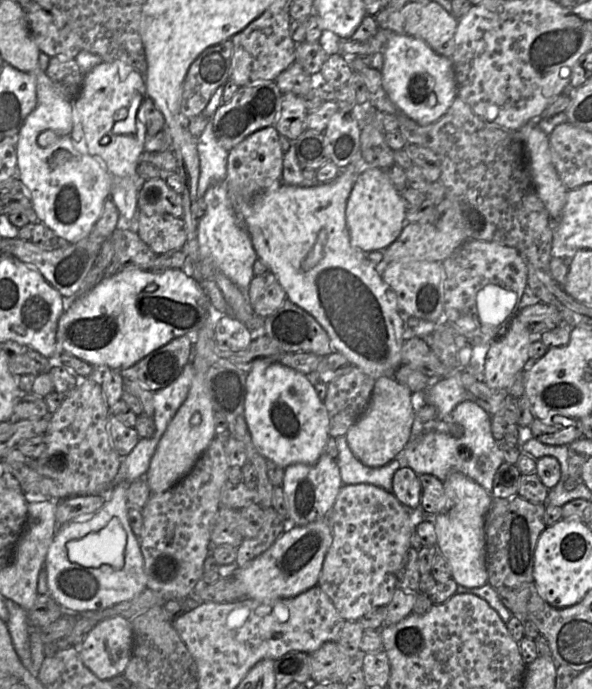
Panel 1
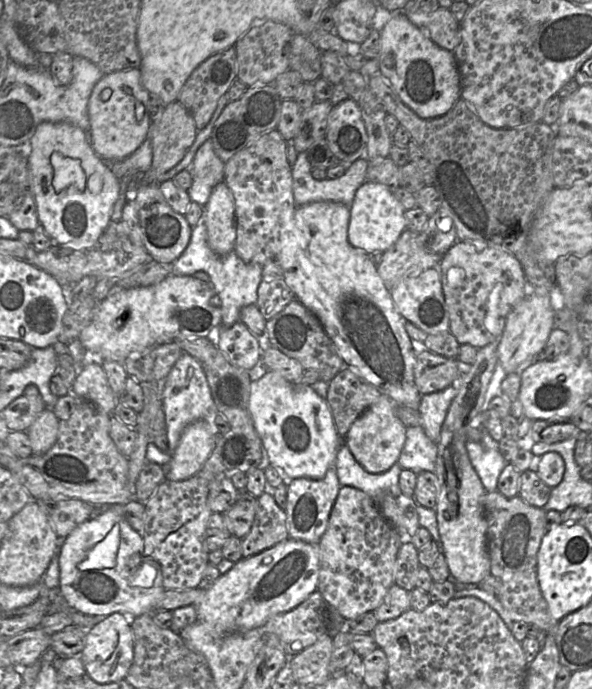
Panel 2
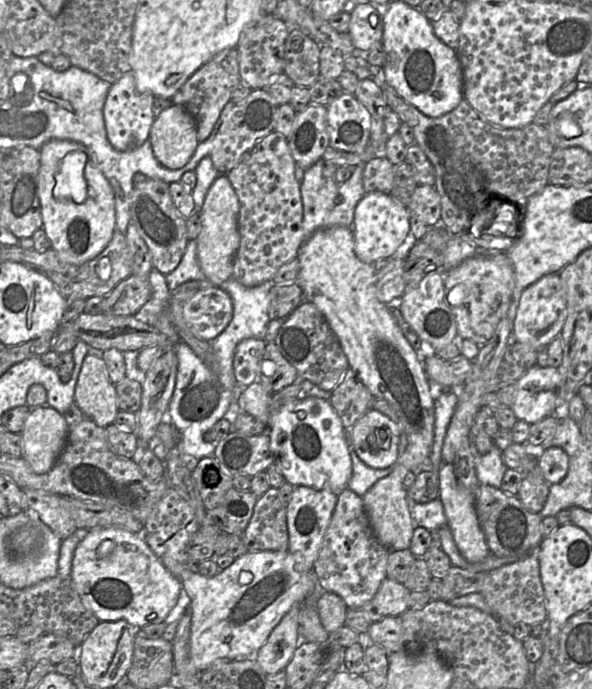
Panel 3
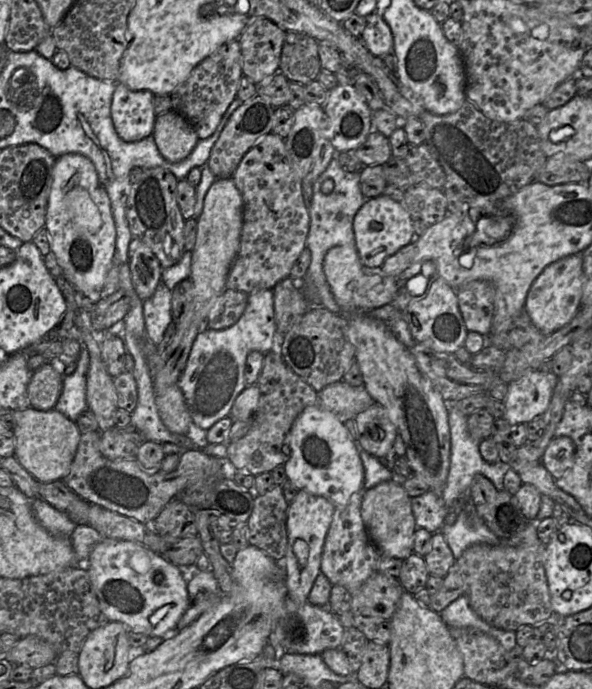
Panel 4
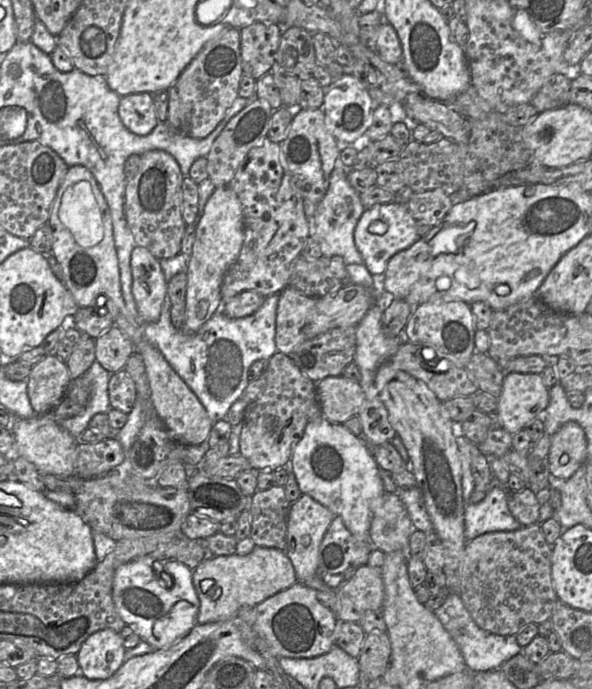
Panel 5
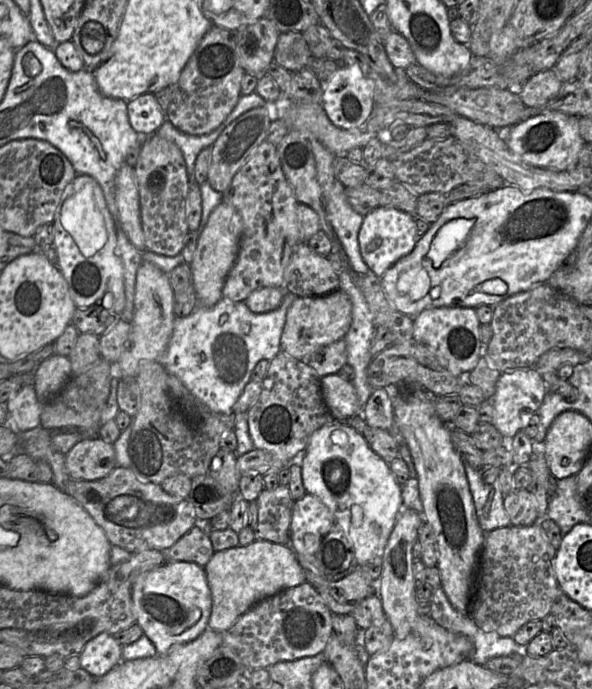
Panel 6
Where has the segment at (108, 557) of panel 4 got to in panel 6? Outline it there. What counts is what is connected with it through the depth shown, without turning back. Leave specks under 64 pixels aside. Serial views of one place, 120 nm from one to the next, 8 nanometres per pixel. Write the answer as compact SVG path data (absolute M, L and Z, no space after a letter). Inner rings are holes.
M169 561L140 574L132 585L132 613L143 634L153 643L157 655L165 655L176 644L196 639L208 627L211 614L211 592L207 583L204 567L193 562Z

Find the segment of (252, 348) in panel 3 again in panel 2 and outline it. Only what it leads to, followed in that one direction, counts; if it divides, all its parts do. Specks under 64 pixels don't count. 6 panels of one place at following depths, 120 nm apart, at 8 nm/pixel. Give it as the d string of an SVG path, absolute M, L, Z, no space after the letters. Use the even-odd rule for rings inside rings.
M238 321L230 327L220 327L211 331L208 337L226 356L228 361L247 371L261 363L259 339L242 322Z

